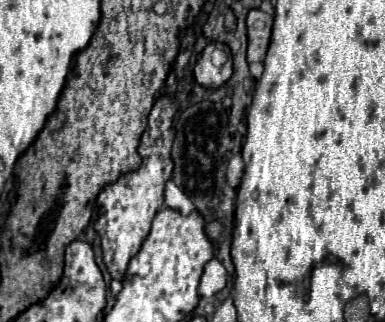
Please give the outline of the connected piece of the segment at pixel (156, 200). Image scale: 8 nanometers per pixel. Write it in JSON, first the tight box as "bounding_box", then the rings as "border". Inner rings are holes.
{"bounding_box":[96,97,176,281],"border":[[[160,97],[150,115],[148,115],[148,125],[146,131],[140,139],[140,155],[142,155],[142,165],[132,171],[122,175],[116,183],[108,185],[96,201],[96,231],[102,239],[102,251],[104,251],[104,263],[112,275],[112,279],[122,281],[128,269],[130,259],[138,253],[142,241],[146,239],[150,231],[150,223],[158,209],[164,203],[164,185],[172,175],[172,161],[166,159],[164,155],[170,155],[172,139],[174,139],[174,129],[172,129],[172,119],[176,113],[176,103],[170,97]]]}

